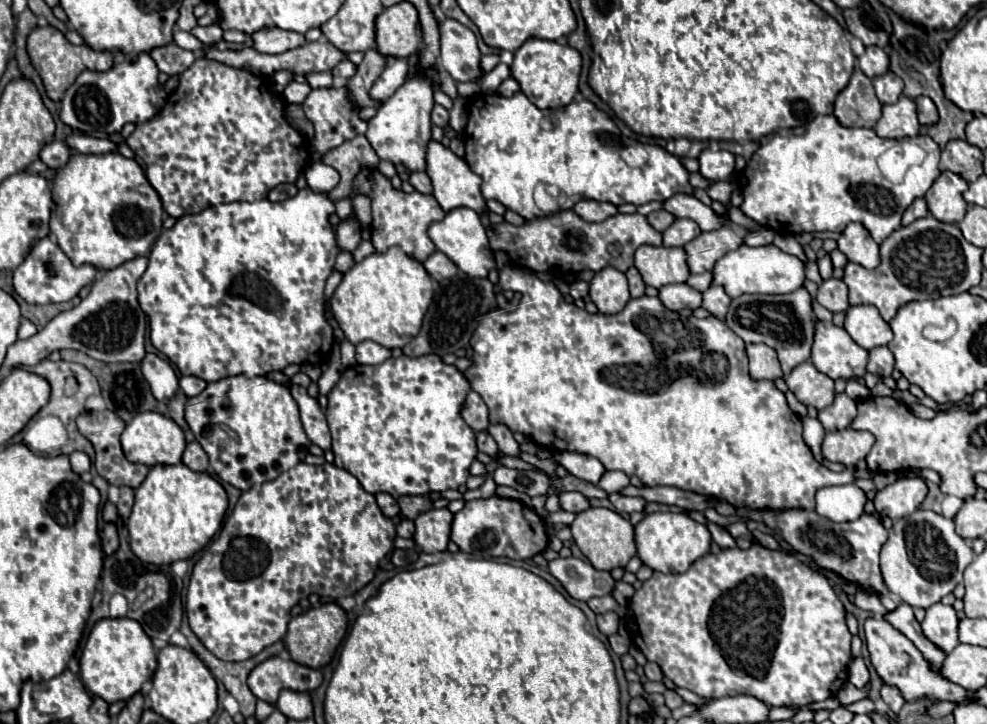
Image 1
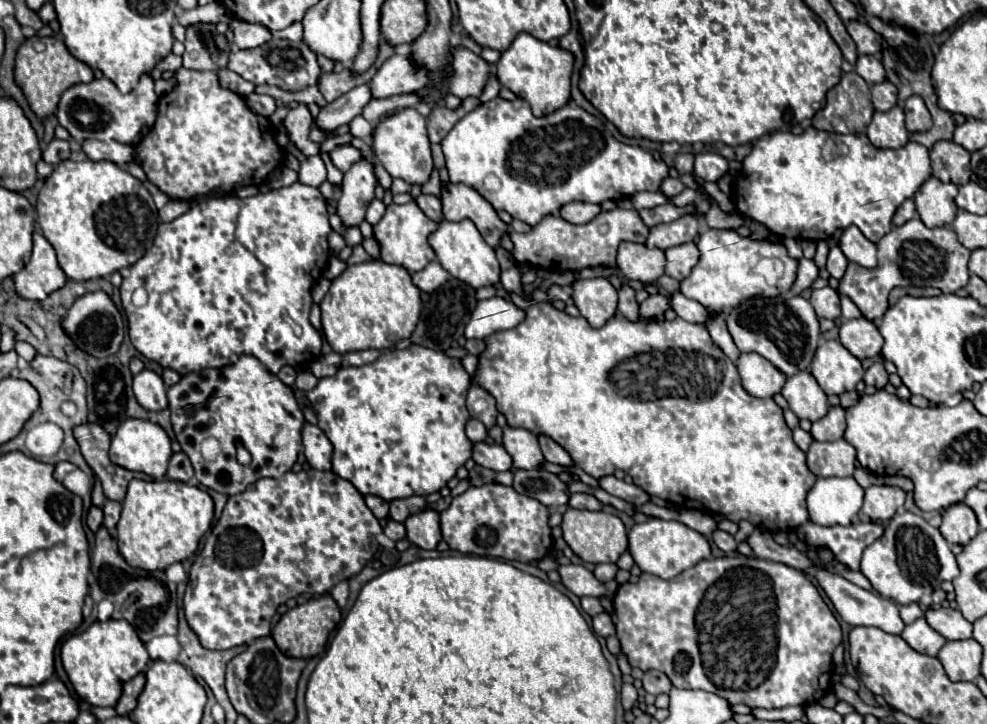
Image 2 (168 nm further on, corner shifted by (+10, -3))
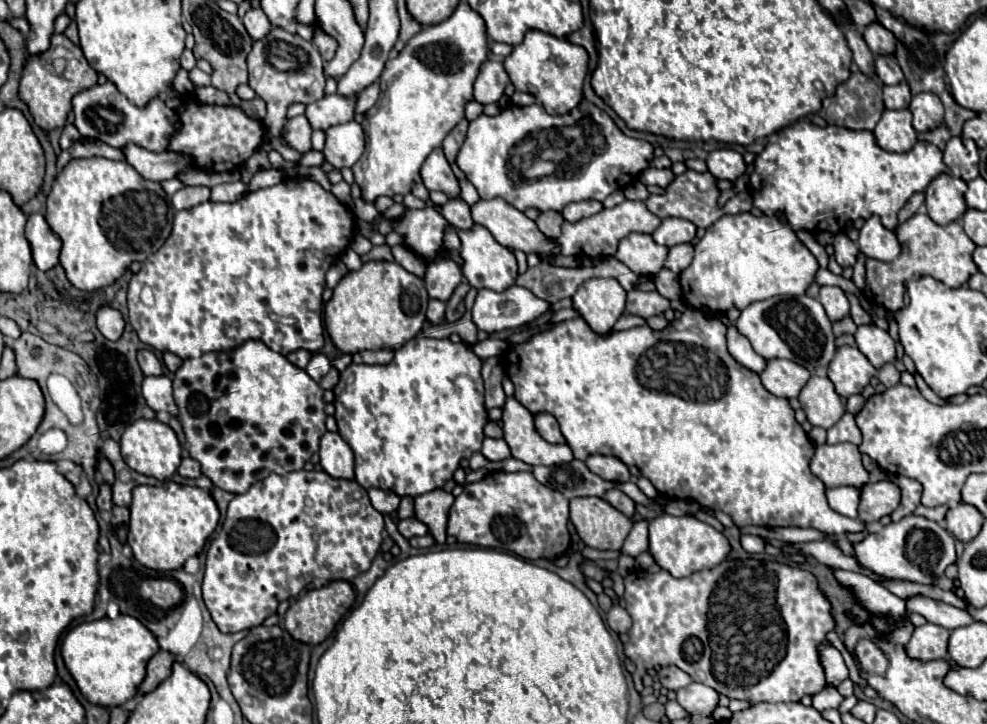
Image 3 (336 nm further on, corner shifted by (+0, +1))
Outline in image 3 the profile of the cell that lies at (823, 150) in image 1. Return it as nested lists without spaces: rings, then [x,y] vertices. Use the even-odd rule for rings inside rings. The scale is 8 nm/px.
[[[796,122],[790,128],[778,132],[778,140],[768,144],[762,154],[754,160],[750,194],[754,206],[760,208],[766,216],[780,216],[784,224],[792,230],[808,232],[838,232],[846,228],[846,216],[850,220],[880,216],[884,228],[894,230],[898,226],[898,212],[916,192],[924,192],[938,174],[948,172],[944,166],[942,152],[930,142],[916,142],[908,152],[888,152],[876,144],[876,138],[870,130],[848,130],[838,126],[814,126],[806,122]]]

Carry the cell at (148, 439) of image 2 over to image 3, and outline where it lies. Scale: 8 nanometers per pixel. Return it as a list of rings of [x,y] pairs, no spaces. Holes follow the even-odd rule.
[[[146,418],[136,420],[124,430],[120,438],[120,448],[122,448],[122,458],[132,470],[146,474],[146,476],[154,476],[156,480],[164,480],[178,470],[180,452],[182,452],[178,436],[168,424],[160,420],[146,420]]]

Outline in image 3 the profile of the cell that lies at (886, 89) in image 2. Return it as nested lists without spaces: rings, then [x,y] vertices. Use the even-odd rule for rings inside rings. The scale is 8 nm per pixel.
[[[906,82],[894,84],[894,86],[884,86],[884,106],[890,110],[900,110],[900,108],[908,108],[910,104],[910,88]]]

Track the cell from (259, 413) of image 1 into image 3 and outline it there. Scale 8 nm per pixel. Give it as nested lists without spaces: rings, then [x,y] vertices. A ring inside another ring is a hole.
[[[248,340],[230,354],[208,352],[200,358],[184,360],[182,368],[174,374],[174,400],[180,410],[178,418],[184,428],[188,452],[200,462],[202,474],[208,476],[214,486],[232,494],[246,492],[254,482],[264,480],[272,472],[286,474],[304,468],[326,432],[322,392],[324,390],[304,370],[290,364],[282,354],[266,348],[260,340]]]

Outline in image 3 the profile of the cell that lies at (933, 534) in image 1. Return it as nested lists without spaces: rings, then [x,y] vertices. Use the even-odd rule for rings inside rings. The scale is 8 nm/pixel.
[[[910,514],[902,518],[900,522],[890,522],[888,526],[880,526],[862,540],[862,544],[854,544],[856,558],[862,566],[868,570],[884,576],[884,578],[896,578],[896,580],[910,580],[918,584],[932,584],[950,564],[956,562],[956,540],[940,528],[936,522]]]

